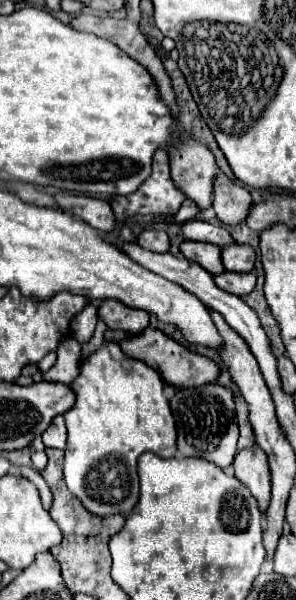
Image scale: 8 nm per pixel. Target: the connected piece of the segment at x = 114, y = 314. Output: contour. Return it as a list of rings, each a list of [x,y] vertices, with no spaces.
[[[103,300],[99,306],[101,320],[113,328],[113,330],[125,330],[127,334],[139,334],[149,326],[149,314],[125,308],[123,304],[117,304],[117,300]]]

